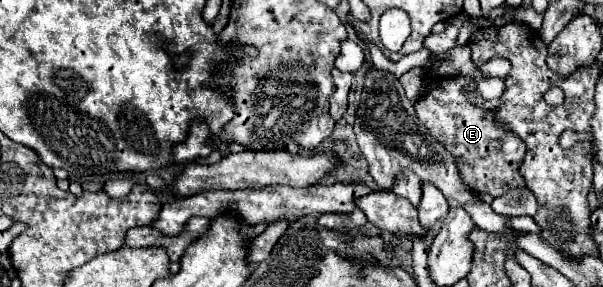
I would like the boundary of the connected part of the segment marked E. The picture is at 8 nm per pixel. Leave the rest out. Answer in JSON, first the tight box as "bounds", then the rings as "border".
{"bounds":[414,76,526,197],"border":[[[430,76],[426,78],[426,82],[430,82],[430,88],[414,104],[416,116],[428,128],[428,132],[432,132],[432,136],[436,136],[436,140],[440,140],[440,144],[444,144],[448,152],[452,152],[464,184],[474,192],[488,193],[493,197],[501,196],[508,190],[526,188],[519,172],[520,160],[524,158],[524,142],[512,136],[508,128],[496,128],[496,124],[492,124],[492,110],[470,102],[466,88],[476,90],[476,82],[468,76]]]}

